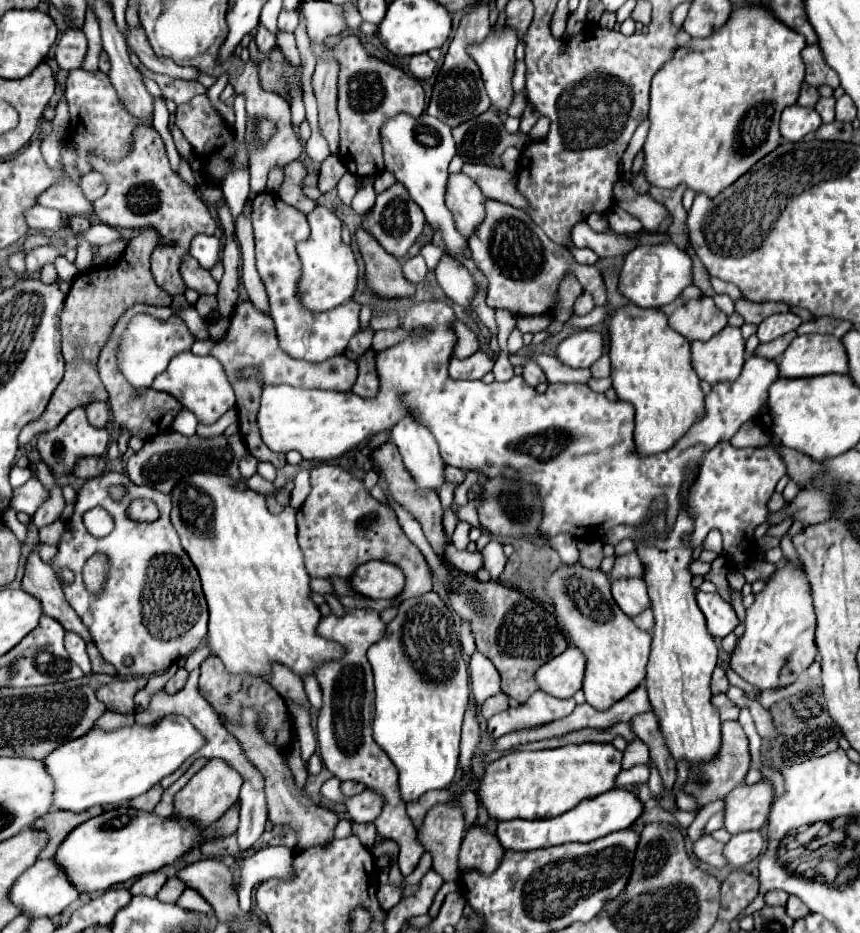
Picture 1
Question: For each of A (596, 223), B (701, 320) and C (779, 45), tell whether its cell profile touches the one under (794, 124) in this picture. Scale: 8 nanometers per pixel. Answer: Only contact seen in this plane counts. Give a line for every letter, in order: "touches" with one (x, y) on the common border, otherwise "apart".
A: apart
B: apart
C: touches (780, 119)

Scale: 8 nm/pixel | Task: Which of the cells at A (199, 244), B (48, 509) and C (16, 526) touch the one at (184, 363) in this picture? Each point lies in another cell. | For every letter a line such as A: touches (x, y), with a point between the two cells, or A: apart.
A: apart
B: apart
C: apart

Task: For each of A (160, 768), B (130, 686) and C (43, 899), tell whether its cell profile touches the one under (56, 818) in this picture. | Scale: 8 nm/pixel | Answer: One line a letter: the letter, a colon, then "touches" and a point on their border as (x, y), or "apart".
A: touches (79, 811)
B: apart
C: touches (45, 858)

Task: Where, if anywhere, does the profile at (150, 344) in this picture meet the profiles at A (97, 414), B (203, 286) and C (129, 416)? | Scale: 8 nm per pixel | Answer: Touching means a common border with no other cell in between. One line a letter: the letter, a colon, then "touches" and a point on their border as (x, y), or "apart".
A: apart
B: apart
C: touches (118, 347)

